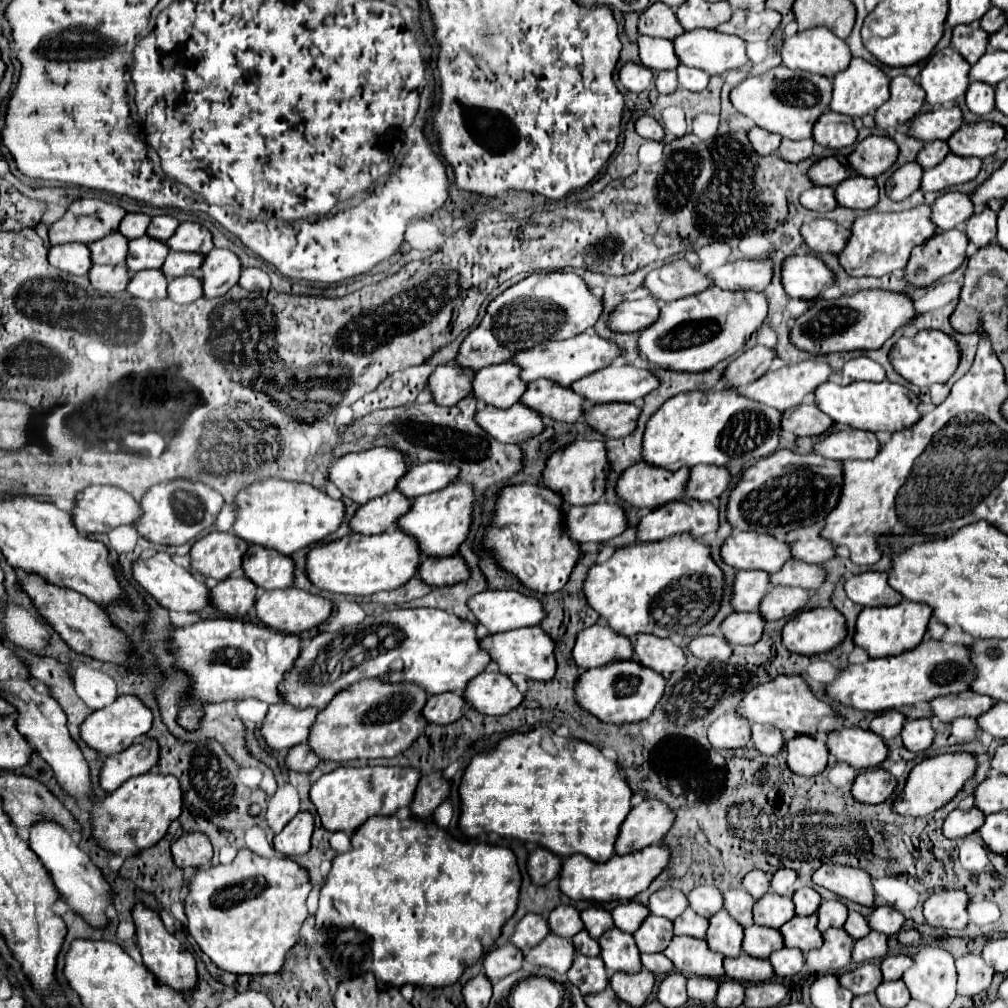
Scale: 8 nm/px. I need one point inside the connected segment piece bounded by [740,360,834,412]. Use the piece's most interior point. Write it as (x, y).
(785, 388)

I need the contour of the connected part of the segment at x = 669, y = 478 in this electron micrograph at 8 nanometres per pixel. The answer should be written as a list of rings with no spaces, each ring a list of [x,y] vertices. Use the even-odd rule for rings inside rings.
[[[638,462],[624,470],[616,484],[616,492],[622,500],[636,508],[658,508],[666,502],[680,500],[686,490],[686,480],[690,478],[690,468],[666,470],[660,466],[650,466],[648,462]]]

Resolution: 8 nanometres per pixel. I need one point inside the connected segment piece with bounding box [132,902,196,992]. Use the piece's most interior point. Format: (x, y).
(162, 954)

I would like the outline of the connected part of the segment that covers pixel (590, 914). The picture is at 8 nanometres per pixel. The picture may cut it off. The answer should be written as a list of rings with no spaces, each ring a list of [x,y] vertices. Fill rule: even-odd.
[[[590,906],[590,908],[582,910],[580,916],[584,922],[584,928],[588,930],[588,934],[592,938],[600,938],[606,930],[610,930],[614,926],[610,912],[606,912],[604,908],[598,908],[598,906]]]

